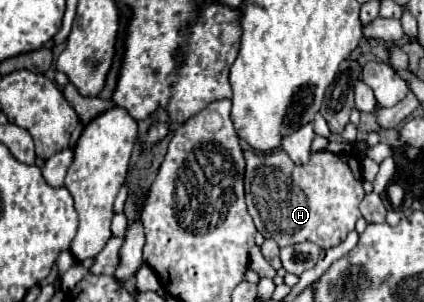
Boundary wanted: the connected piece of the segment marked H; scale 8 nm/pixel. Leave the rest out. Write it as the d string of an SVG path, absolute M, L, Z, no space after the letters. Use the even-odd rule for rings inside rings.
M283 149L271 153L245 151L245 197L249 215L263 237L273 237L281 247L313 241L323 249L339 245L355 227L359 203L365 197L361 163L347 153L311 153L307 165L295 165Z

